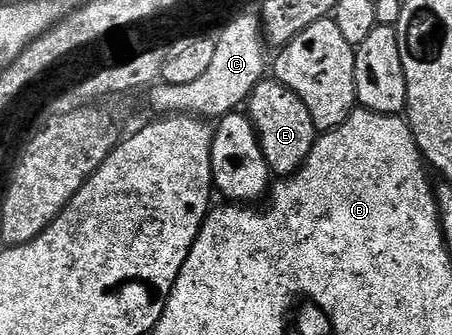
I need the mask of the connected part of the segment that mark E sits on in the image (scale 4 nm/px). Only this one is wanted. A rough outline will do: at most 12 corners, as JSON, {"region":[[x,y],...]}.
{"region":[[275,77],[246,114],[269,172],[295,175],[318,138],[302,97]]}

